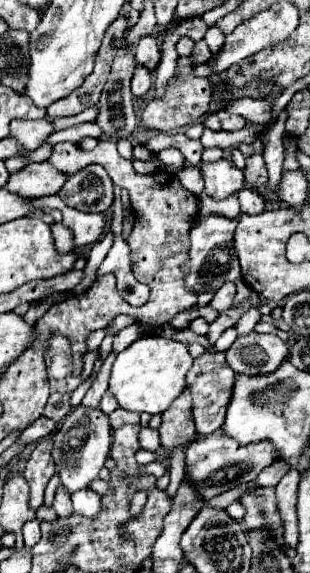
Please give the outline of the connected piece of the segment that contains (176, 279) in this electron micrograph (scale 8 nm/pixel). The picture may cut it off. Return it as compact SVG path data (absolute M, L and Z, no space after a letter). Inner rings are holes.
M99 140L97 148L91 152L83 152L69 142L57 144L49 162L55 168L61 168L63 172L79 172L89 164L101 164L111 176L113 184L128 189L131 206L137 216L133 232L127 238L131 256L133 256L133 274L138 282L151 288L149 302L141 308L131 308L127 312L135 318L135 322L161 328L167 322L171 322L175 314L179 314L181 310L193 308L197 304L197 294L191 292L187 286L183 286L185 272L181 270L181 264L187 260L189 232L199 214L197 196L185 190L175 174L167 174L167 172L137 174L131 160L125 160L119 156L113 140Z

